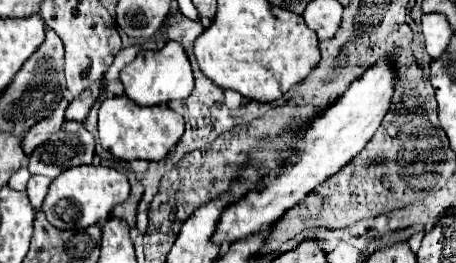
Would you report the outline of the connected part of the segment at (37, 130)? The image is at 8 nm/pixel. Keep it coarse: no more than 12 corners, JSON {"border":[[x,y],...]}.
{"border":[[68,101],[36,123],[22,139],[24,155],[42,145],[64,123]]}

